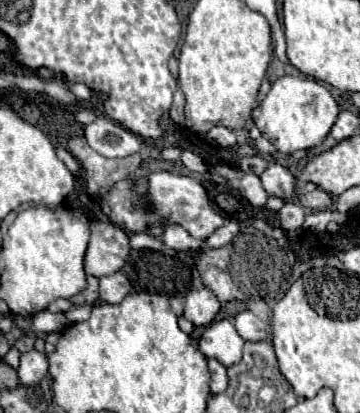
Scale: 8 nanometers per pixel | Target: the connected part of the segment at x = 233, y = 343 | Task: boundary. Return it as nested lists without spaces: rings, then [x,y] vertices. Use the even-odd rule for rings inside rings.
[[[221,319],[221,321],[213,321],[205,329],[203,337],[199,339],[199,351],[205,357],[213,357],[221,365],[231,367],[241,361],[243,343],[245,341],[239,337],[233,323],[229,319]]]

